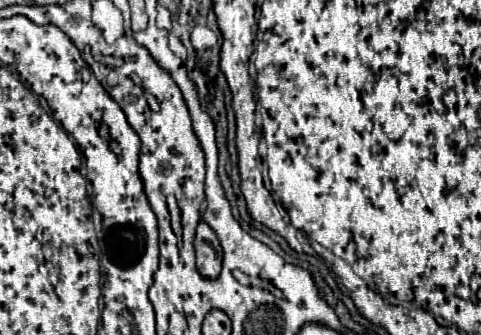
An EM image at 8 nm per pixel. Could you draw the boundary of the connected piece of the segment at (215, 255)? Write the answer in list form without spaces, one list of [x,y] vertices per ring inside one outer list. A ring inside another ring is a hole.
[[[207,223],[197,225],[197,237],[195,237],[195,251],[197,251],[197,269],[203,277],[215,279],[221,271],[221,243],[215,235],[215,231]]]

